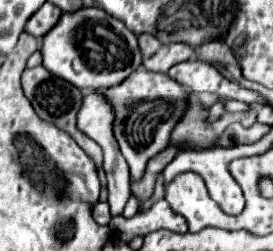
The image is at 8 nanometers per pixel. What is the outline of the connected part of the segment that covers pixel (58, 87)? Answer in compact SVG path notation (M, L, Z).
M43 66L27 68L27 70L23 72L21 84L23 84L23 92L25 92L25 96L29 98L29 102L31 102L33 110L37 112L37 116L39 116L41 120L45 120L45 122L55 124L57 128L65 130L67 134L71 134L71 136L73 136L73 140L75 140L75 142L85 150L85 154L95 162L97 170L101 170L101 164L103 164L103 152L101 152L101 148L97 146L97 142L93 142L91 138L87 138L87 136L85 136L83 132L79 132L79 130L77 130L77 126L75 126L79 106L81 106L81 102L83 102L83 94L81 94L81 90L79 90L79 88L75 88L73 84L65 82L63 78L53 76L53 74L51 74L51 72L47 72Z

